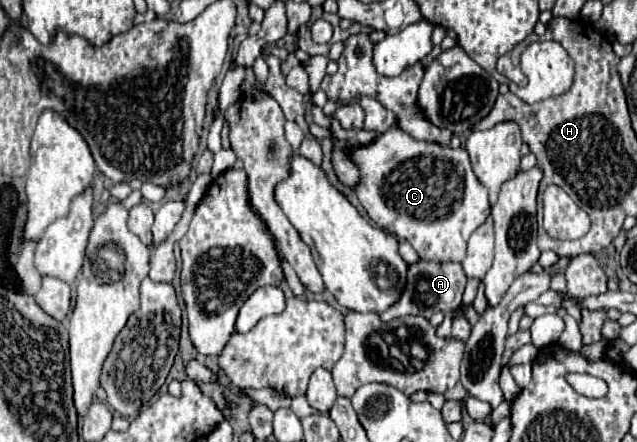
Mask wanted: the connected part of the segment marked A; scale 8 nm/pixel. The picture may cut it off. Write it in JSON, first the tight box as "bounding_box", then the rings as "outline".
{"bounding_box":[380,259,466,321],"outline":[[[420,259],[418,263],[408,267],[408,277],[406,277],[406,287],[402,291],[402,299],[398,299],[398,303],[394,303],[394,307],[384,311],[380,315],[380,319],[392,321],[396,317],[404,317],[404,315],[422,315],[422,317],[430,319],[436,311],[448,313],[462,303],[464,285],[466,285],[466,273],[462,271],[460,263],[430,263],[430,261]]]}

